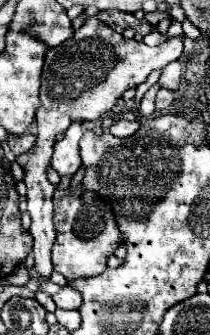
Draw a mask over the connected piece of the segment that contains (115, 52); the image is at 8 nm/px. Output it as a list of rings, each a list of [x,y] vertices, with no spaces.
[[[88,18],[82,28],[78,28],[66,42],[56,48],[48,48],[44,70],[42,70],[42,86],[40,86],[40,102],[42,106],[36,112],[38,120],[38,138],[30,152],[20,154],[16,160],[24,170],[24,184],[28,188],[26,202],[28,214],[32,216],[30,234],[34,238],[34,270],[50,278],[52,274],[52,244],[56,238],[56,230],[52,224],[52,196],[54,186],[46,178],[46,168],[50,165],[50,156],[54,148],[54,138],[74,120],[98,120],[102,114],[112,110],[116,100],[128,90],[142,84],[152,70],[160,70],[166,64],[178,60],[182,56],[182,36],[170,38],[164,44],[150,48],[144,42],[126,40],[122,34],[102,24],[98,18]]]

